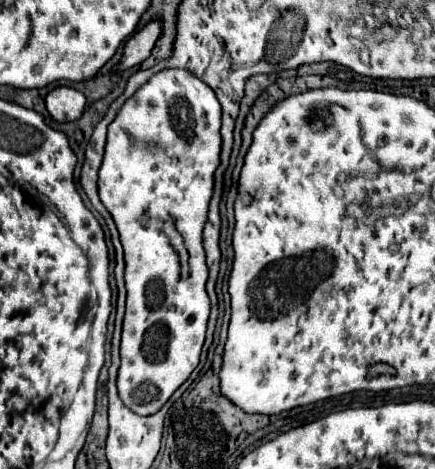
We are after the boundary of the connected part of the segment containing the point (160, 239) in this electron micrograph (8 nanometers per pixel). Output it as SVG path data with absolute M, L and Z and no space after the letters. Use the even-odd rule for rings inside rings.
M167 68L151 76L119 110L117 118L109 126L105 156L99 168L99 200L111 212L125 254L125 316L121 332L121 364L117 370L117 394L121 402L139 416L157 412L171 394L191 376L199 364L201 346L205 342L207 318L209 318L209 296L205 292L207 266L201 244L201 230L207 218L209 200L213 194L213 174L219 166L221 152L221 106L215 92L197 80L189 70ZM173 216L175 228L185 240L189 250L189 284L179 288L173 282L173 270L177 254L173 252L167 236L163 234L163 222Z

